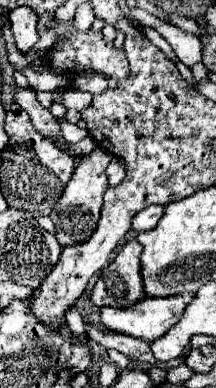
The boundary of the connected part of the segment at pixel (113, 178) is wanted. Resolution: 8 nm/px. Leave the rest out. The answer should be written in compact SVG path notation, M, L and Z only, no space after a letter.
M114 156L106 168L106 174L109 185L113 187L119 185L126 175L124 161Z

